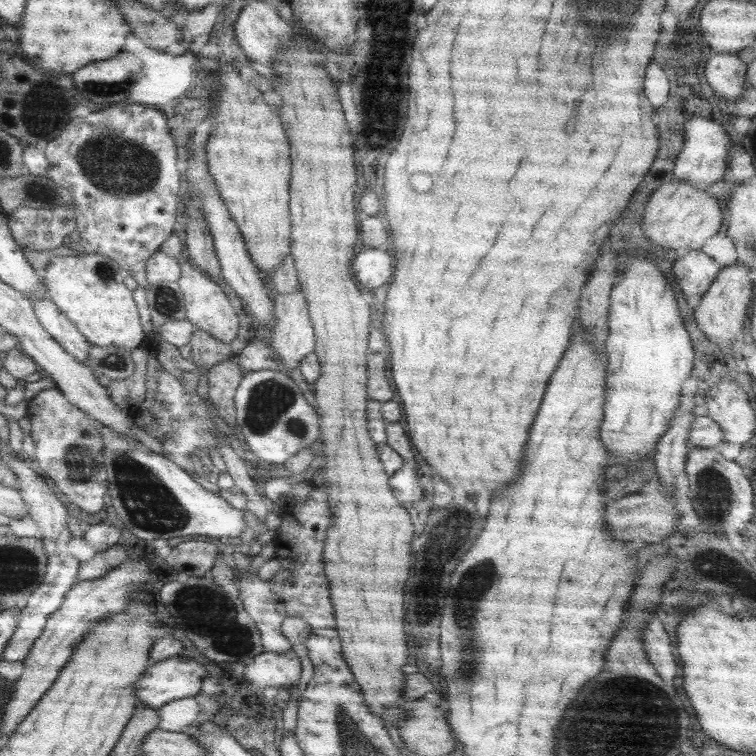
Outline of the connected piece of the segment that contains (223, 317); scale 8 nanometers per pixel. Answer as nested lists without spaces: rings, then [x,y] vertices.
[[[186,250],[183,251],[183,260],[179,265],[181,273],[177,284],[182,292],[185,311],[183,317],[188,319],[195,329],[213,335],[220,342],[230,344],[239,336],[238,330],[240,330],[240,317],[234,310],[234,306],[230,304],[230,298],[226,296],[221,286],[213,281],[212,277],[192,265],[187,258]]]

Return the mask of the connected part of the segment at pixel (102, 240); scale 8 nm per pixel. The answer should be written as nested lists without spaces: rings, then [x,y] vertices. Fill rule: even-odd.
[[[112,106],[112,108],[106,108],[106,110],[100,110],[100,112],[94,112],[86,117],[75,117],[60,131],[60,134],[56,135],[51,141],[48,141],[45,149],[45,158],[48,162],[48,171],[44,177],[48,178],[51,182],[58,184],[62,189],[68,190],[74,198],[74,218],[76,222],[75,230],[80,232],[80,237],[85,242],[87,251],[96,252],[117,262],[124,273],[124,276],[132,276],[134,280],[139,284],[137,289],[134,290],[133,300],[140,317],[140,324],[144,330],[144,341],[148,343],[153,342],[153,326],[151,322],[151,314],[149,310],[148,301],[146,301],[146,286],[148,286],[146,276],[147,260],[159,250],[160,245],[164,243],[173,233],[174,224],[176,224],[178,212],[178,205],[180,202],[181,187],[183,182],[183,173],[180,172],[177,164],[177,152],[176,143],[174,137],[168,132],[166,128],[166,118],[162,112],[158,110],[152,110],[152,108],[144,108],[144,106]]]

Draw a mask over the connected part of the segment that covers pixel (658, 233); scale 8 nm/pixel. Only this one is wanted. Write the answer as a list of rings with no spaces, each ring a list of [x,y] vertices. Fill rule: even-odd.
[[[674,179],[671,182],[662,184],[646,203],[646,210],[642,213],[642,233],[644,233],[644,236],[653,246],[681,252],[698,250],[707,238],[718,234],[724,227],[724,206],[720,198],[722,196],[714,196],[709,191],[694,189],[690,184],[681,182],[680,180]]]

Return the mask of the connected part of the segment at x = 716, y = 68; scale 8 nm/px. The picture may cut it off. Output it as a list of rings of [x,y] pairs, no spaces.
[[[711,53],[706,63],[706,80],[716,94],[722,96],[722,102],[726,106],[731,105],[747,88],[745,78],[747,75],[747,64],[736,54]]]

